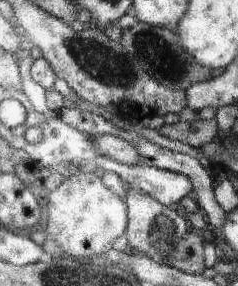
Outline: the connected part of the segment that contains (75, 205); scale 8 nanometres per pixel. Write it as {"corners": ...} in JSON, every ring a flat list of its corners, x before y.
{"corners":[[79,171,69,176,50,196,48,233,68,255,77,258,105,257,115,246,115,240,127,233,129,211,126,198,115,193,103,182,101,171]]}

